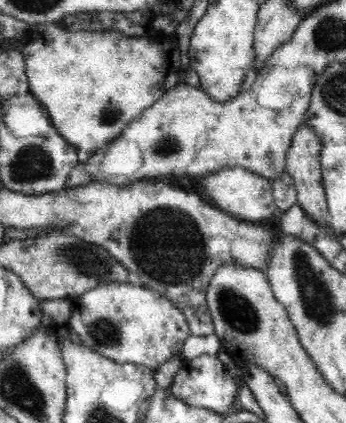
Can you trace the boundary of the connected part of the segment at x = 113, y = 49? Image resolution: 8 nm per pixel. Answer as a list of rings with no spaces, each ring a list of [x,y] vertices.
[[[61,21],[29,24],[21,37],[23,42],[26,40],[22,54],[25,58],[29,89],[48,111],[57,133],[76,149],[78,161],[84,164],[97,149],[117,139],[127,129],[127,125],[151,107],[163,92],[173,90],[179,85],[181,51],[176,36],[131,36],[105,27],[107,29],[73,32]]]

